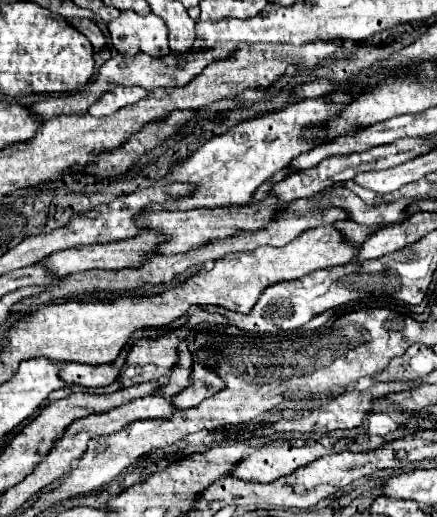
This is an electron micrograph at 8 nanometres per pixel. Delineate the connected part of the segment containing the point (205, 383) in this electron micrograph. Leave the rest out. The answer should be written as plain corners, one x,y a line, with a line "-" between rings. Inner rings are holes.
196,360
192,364
192,376
190,376
190,386
184,388
182,392
178,392
176,396
172,396
172,406
176,410
182,410
182,408
192,408
192,406
198,406
204,398
216,394
220,388
222,388
222,380
206,370
204,366
200,366

